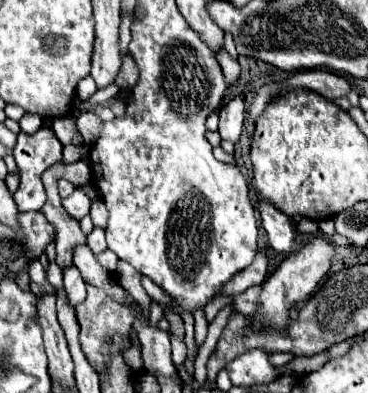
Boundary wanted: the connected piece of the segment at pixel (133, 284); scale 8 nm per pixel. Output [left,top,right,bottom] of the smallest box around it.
[116,261,152,321]

